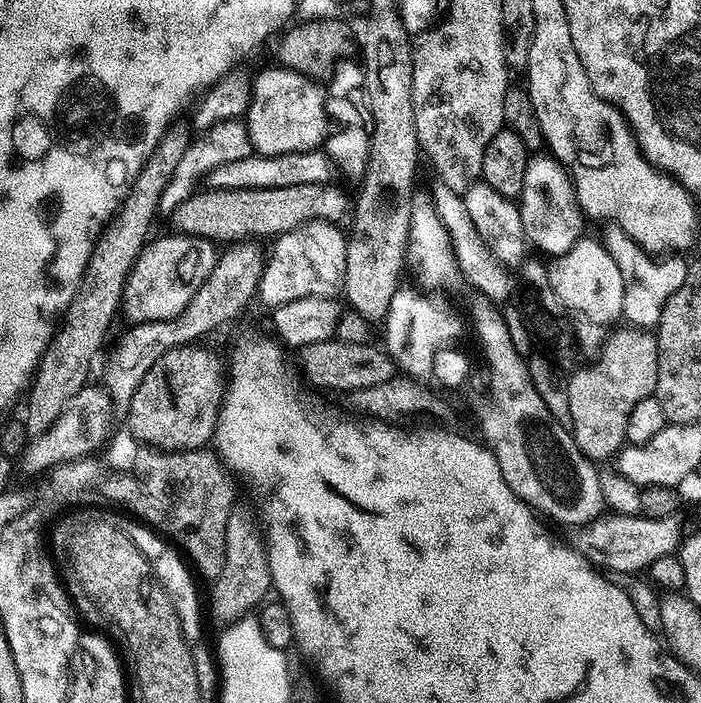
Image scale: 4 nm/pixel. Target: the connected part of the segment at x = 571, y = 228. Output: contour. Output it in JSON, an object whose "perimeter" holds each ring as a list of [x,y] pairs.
{"perimeter":[[[536,154],[529,159],[518,207],[525,241],[540,252],[548,252],[549,257],[566,254],[566,250],[582,238],[583,232],[580,231],[584,228],[586,217],[580,211],[576,188],[567,170],[551,154]]]}

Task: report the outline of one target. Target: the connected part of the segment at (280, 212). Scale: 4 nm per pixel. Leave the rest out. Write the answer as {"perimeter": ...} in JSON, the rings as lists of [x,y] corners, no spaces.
{"perimeter":[[[329,182],[326,184],[307,184],[306,186],[282,186],[281,188],[247,188],[246,190],[226,190],[225,188],[208,188],[207,190],[197,190],[188,196],[184,202],[178,205],[170,213],[170,219],[177,233],[181,236],[201,236],[204,240],[211,240],[213,242],[221,242],[220,240],[226,240],[225,242],[235,241],[247,241],[249,238],[260,238],[258,236],[269,236],[269,238],[275,238],[281,236],[283,232],[289,232],[294,230],[298,226],[305,224],[310,220],[330,220],[333,222],[340,222],[340,219],[344,215],[347,217],[350,212],[350,196],[347,196],[340,188],[335,188],[335,183]]]}

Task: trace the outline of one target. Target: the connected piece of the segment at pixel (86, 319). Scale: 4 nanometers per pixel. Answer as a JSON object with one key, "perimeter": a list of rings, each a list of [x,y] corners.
{"perimeter":[[[173,122],[164,129],[156,148],[144,159],[142,170],[128,187],[128,193],[120,210],[104,225],[96,244],[84,268],[84,277],[80,288],[74,294],[70,306],[58,327],[52,334],[52,341],[46,346],[36,374],[30,381],[26,392],[28,409],[22,413],[22,419],[28,428],[29,437],[37,436],[47,430],[59,418],[62,410],[89,383],[88,375],[92,372],[92,359],[100,352],[108,331],[112,328],[112,319],[116,311],[121,311],[124,300],[124,283],[140,256],[140,249],[148,243],[152,228],[152,219],[160,212],[162,190],[166,190],[166,182],[174,178],[174,169],[182,154],[186,154],[186,146],[192,143],[194,132],[187,123]]]}

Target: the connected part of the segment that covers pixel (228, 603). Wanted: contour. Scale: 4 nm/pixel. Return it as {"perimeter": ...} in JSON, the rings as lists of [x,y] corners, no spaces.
{"perimeter":[[[241,506],[233,507],[230,518],[226,522],[226,566],[222,566],[222,574],[211,581],[212,588],[212,612],[221,620],[221,625],[229,626],[238,620],[245,619],[251,610],[259,609],[265,603],[267,592],[272,588],[272,575],[268,565],[268,549],[264,546],[264,538],[257,521]]]}

